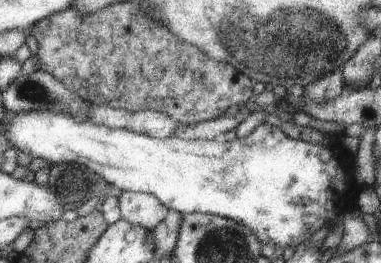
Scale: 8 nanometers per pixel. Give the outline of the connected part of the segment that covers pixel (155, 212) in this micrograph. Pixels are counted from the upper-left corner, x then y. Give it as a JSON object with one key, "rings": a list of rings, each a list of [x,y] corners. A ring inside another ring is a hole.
{"rings":[[[122,191],[118,202],[122,219],[148,231],[164,220],[170,210],[156,195],[150,193]]]}

